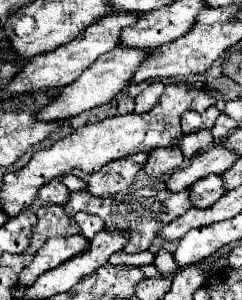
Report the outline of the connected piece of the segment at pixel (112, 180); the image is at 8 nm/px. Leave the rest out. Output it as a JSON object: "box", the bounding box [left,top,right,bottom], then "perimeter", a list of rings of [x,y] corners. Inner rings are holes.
{"box":[72,154,148,196],"perimeter":[[[130,154],[130,156],[108,162],[94,174],[84,174],[80,170],[74,170],[72,174],[86,180],[90,186],[88,190],[94,196],[112,196],[116,192],[126,190],[132,184],[134,176],[138,174],[140,168],[144,168],[146,160],[148,160],[146,154]]]}

